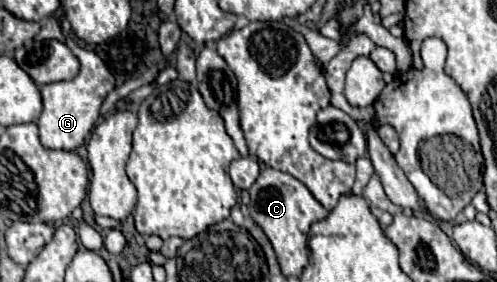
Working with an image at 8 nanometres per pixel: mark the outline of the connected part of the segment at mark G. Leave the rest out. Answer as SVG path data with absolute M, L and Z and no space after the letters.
M72 46L72 52L80 58L80 74L68 82L54 82L54 84L44 84L40 88L42 92L42 102L44 110L38 118L38 128L40 128L40 142L46 148L52 150L76 150L82 146L92 132L96 120L98 120L98 110L102 100L110 90L114 90L114 74L108 70L108 66L100 60L100 56L92 50L84 50L80 46Z

